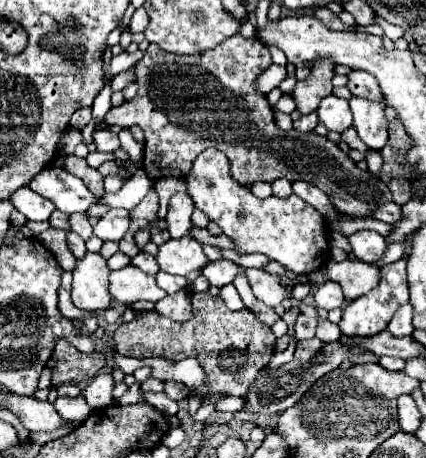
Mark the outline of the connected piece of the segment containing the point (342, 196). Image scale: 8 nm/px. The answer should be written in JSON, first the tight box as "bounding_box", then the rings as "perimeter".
{"bounding_box":[105,34,391,216],"perimeter":[[[241,34],[223,40],[213,50],[193,56],[171,54],[159,50],[159,46],[155,44],[149,44],[145,56],[137,64],[139,90],[135,98],[111,108],[105,114],[105,122],[117,126],[135,124],[145,132],[143,170],[147,172],[147,178],[151,182],[157,182],[159,178],[167,176],[187,178],[187,174],[191,174],[193,160],[205,148],[213,146],[225,152],[231,164],[231,176],[245,186],[257,180],[273,182],[275,178],[287,178],[289,182],[305,180],[329,194],[337,210],[347,216],[369,216],[371,210],[375,210],[383,202],[391,202],[391,190],[387,190],[387,186],[383,186],[383,182],[369,170],[359,170],[355,162],[345,152],[341,152],[339,146],[327,136],[319,136],[317,132],[299,132],[295,128],[285,132],[275,124],[267,96],[261,94],[255,86],[255,78],[259,78],[259,74],[271,64],[273,62],[267,46],[263,46],[263,42],[259,42],[257,38],[243,38]]]}

